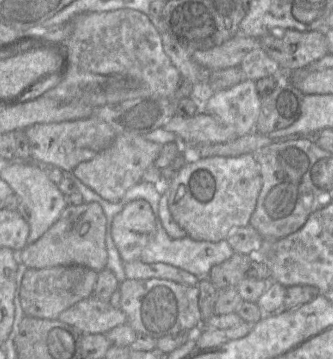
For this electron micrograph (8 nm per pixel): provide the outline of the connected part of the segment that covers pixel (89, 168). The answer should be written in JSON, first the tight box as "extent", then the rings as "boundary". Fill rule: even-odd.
{"extent":[72,134,162,203],"boundary":[[[117,134],[107,148],[92,159],[78,164],[72,173],[103,199],[117,203],[131,187],[147,177],[162,146],[147,140],[144,135]]]}

